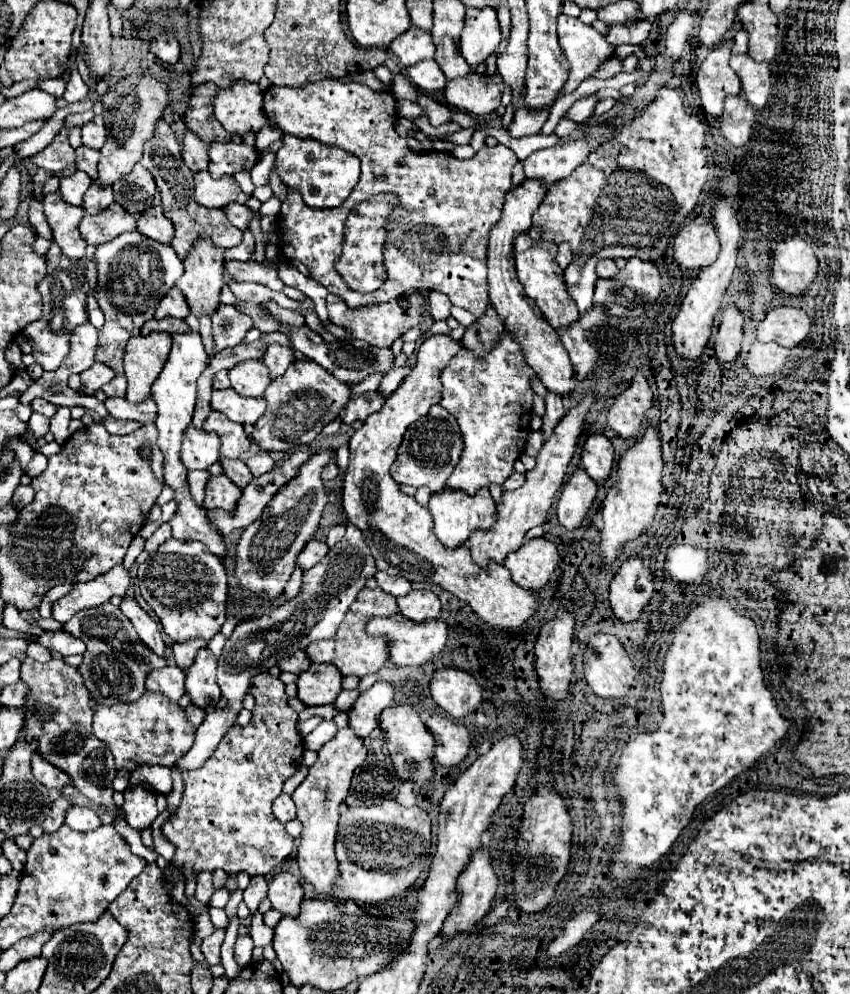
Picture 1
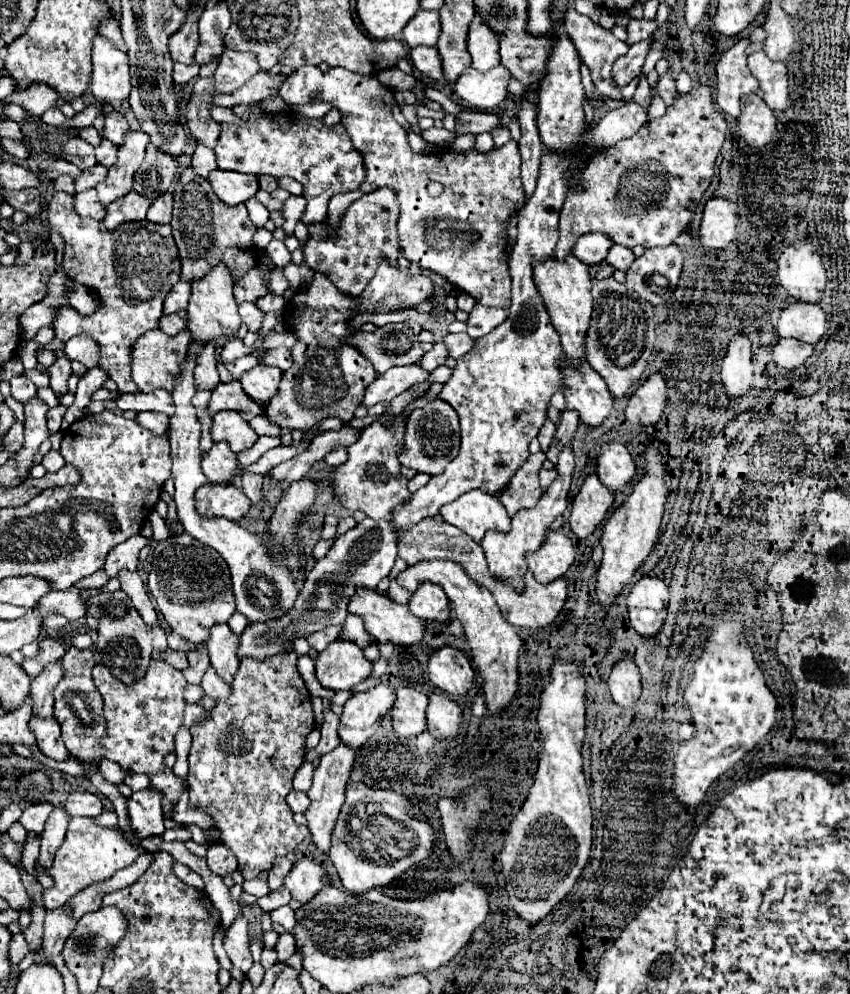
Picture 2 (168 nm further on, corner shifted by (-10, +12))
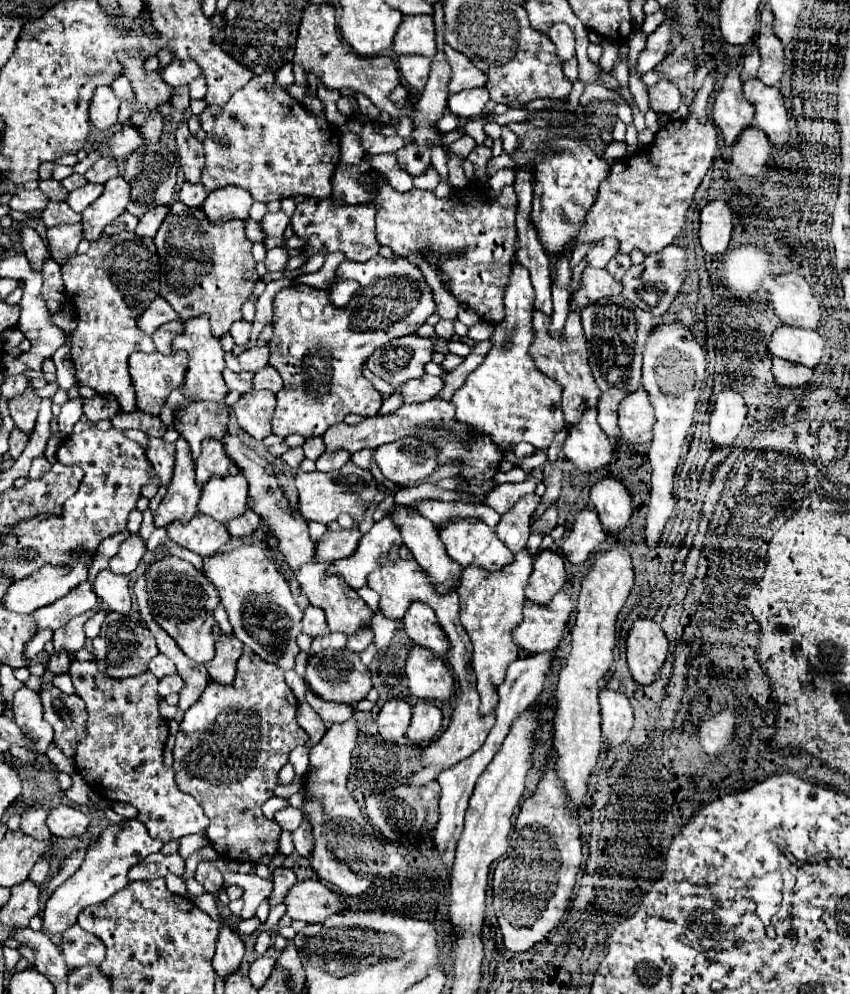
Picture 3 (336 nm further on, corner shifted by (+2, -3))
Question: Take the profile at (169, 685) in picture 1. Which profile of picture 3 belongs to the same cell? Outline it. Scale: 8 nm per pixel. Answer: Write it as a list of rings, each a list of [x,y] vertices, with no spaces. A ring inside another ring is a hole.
[[[160,653],[150,661],[148,669],[150,669],[158,679],[162,679],[162,677],[166,677],[166,675],[174,675],[174,673],[176,673],[176,665],[174,665],[166,655],[160,655]]]

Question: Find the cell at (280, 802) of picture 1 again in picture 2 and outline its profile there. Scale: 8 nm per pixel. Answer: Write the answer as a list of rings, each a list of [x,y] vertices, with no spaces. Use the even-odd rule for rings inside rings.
[[[292,790],[288,794],[288,806],[292,808],[292,812],[306,812],[308,806],[310,806],[310,798],[306,796],[306,792]]]

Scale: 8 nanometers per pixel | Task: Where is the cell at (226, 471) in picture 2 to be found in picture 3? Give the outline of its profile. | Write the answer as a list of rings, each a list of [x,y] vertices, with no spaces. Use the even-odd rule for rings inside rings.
[[[238,475],[210,477],[202,489],[198,511],[210,515],[222,523],[228,523],[232,517],[240,515],[248,503],[248,483]]]

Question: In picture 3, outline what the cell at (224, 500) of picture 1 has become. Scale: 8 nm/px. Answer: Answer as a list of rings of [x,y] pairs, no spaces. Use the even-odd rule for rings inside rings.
[[[196,513],[194,519],[190,519],[186,525],[170,523],[168,537],[198,555],[212,555],[230,541],[226,525],[202,513]]]

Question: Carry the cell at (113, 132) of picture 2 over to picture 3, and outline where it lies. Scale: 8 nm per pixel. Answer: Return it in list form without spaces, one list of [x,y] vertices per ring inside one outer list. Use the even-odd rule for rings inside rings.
[[[122,127],[108,141],[108,149],[114,159],[122,159],[122,157],[130,155],[140,145],[142,145],[142,139],[138,137],[138,133],[134,129],[130,131],[130,127]]]

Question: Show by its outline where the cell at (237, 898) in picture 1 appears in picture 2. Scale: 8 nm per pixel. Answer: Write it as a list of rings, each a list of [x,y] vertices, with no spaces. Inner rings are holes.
[[[238,916],[238,920],[228,928],[224,938],[224,950],[228,952],[234,968],[248,972],[252,968],[252,954],[250,954],[250,938],[248,938],[248,920]]]

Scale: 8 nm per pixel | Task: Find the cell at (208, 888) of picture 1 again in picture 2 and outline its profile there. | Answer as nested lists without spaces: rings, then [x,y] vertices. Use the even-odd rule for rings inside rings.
[[[212,846],[212,848],[208,848],[206,860],[208,860],[208,868],[214,874],[220,874],[220,876],[232,874],[234,870],[238,870],[236,856],[230,852],[230,848],[224,848],[224,846]]]

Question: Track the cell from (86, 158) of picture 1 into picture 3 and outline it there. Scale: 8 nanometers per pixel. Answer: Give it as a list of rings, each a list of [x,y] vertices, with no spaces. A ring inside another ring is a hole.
[[[102,155],[86,173],[84,177],[90,181],[90,183],[106,183],[108,179],[116,177],[118,175],[118,165],[112,157],[108,155]]]

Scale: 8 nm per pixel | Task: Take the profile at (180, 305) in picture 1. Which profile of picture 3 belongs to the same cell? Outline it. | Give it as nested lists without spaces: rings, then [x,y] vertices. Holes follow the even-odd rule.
[[[158,297],[154,299],[154,303],[150,303],[150,307],[142,313],[142,317],[138,319],[138,327],[152,335],[160,325],[168,323],[168,321],[176,321],[178,315],[174,315],[174,309],[170,307],[170,303],[166,303],[166,299]]]

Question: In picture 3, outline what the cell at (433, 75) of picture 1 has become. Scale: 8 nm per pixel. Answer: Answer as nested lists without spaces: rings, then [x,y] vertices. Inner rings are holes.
[[[400,55],[398,65],[400,65],[402,77],[406,79],[406,83],[412,89],[422,91],[426,85],[428,73],[430,73],[430,59],[422,55]]]

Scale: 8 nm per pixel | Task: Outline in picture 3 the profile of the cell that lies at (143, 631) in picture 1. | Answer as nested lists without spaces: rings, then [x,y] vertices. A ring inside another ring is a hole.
[[[108,569],[100,571],[94,579],[94,591],[108,605],[110,611],[120,611],[122,615],[130,613],[132,597],[128,591],[128,577],[110,573]]]

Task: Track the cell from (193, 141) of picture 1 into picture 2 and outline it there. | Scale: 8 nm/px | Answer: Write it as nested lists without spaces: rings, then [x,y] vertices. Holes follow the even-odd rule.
[[[202,144],[196,146],[196,152],[192,156],[192,168],[198,176],[208,178],[210,172],[216,170],[216,160],[214,160],[214,150],[202,148]]]

